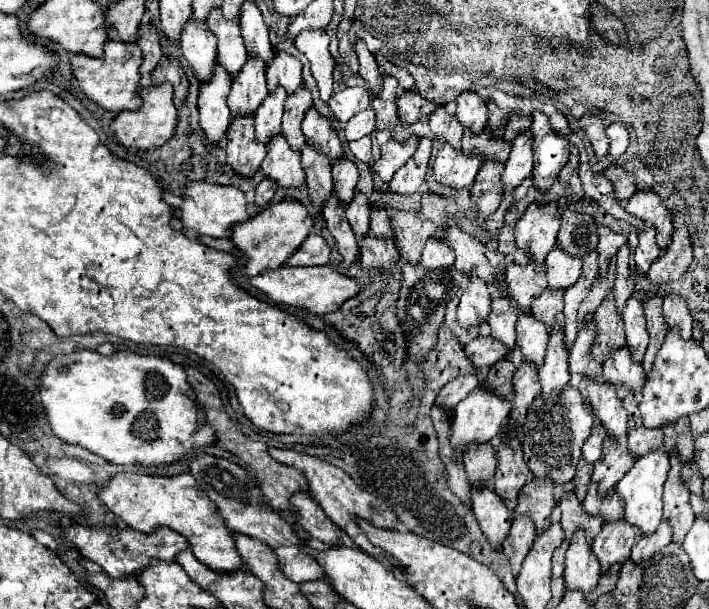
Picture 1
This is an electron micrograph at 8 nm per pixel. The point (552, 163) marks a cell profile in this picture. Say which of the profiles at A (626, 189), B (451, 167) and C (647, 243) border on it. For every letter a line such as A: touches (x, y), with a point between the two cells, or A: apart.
A: apart
B: apart
C: apart

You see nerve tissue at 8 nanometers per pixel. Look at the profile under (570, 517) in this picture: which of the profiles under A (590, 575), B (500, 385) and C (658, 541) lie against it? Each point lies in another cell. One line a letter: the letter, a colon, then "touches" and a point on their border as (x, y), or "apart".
A: touches (584, 536)
B: apart
C: apart

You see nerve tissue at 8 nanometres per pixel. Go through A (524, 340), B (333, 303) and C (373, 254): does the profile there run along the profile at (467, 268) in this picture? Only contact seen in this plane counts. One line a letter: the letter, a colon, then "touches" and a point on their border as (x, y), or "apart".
A: apart
B: apart
C: apart

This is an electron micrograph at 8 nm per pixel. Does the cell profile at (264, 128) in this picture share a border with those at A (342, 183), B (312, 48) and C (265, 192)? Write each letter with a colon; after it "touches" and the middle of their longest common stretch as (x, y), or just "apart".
A: apart
B: apart
C: apart

